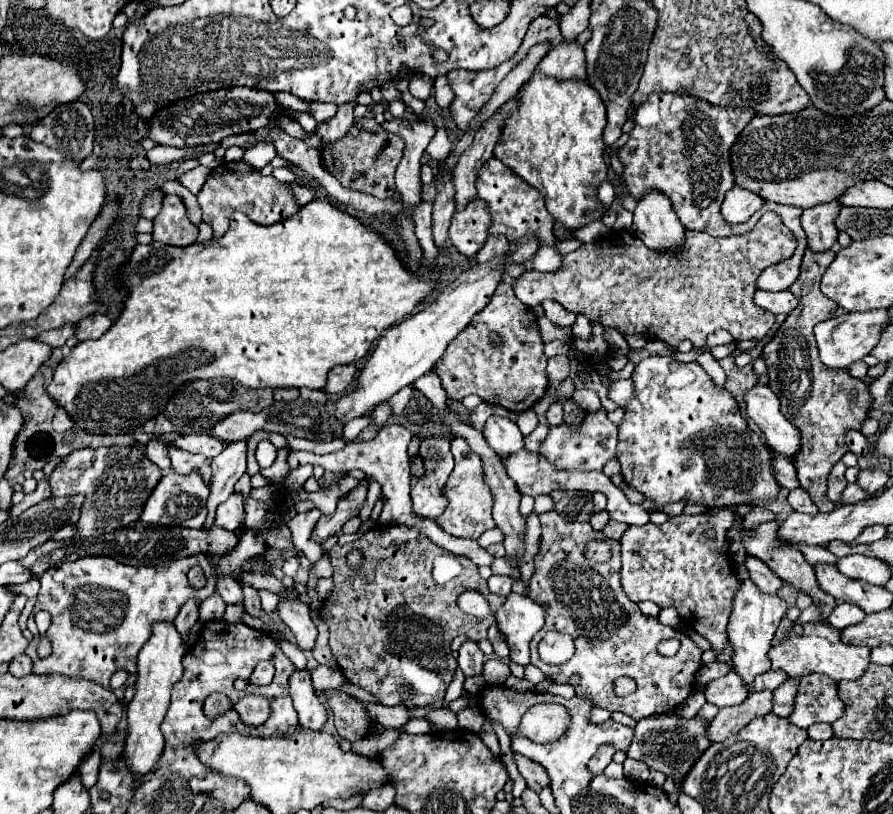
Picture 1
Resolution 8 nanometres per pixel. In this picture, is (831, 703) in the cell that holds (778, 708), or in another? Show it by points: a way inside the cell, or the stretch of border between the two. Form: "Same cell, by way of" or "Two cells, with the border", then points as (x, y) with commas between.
Two cells, with the border (789, 719), (789, 716), (793, 713), (794, 710), (795, 696), (797, 695), (798, 687), (800, 684), (799, 678)

